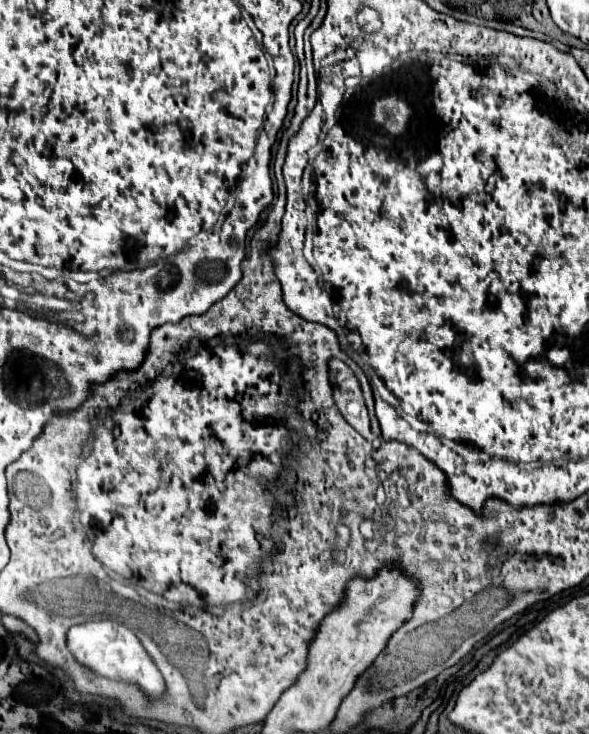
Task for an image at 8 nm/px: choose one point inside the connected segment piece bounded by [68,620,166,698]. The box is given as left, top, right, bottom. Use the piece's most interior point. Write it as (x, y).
(109, 648)

